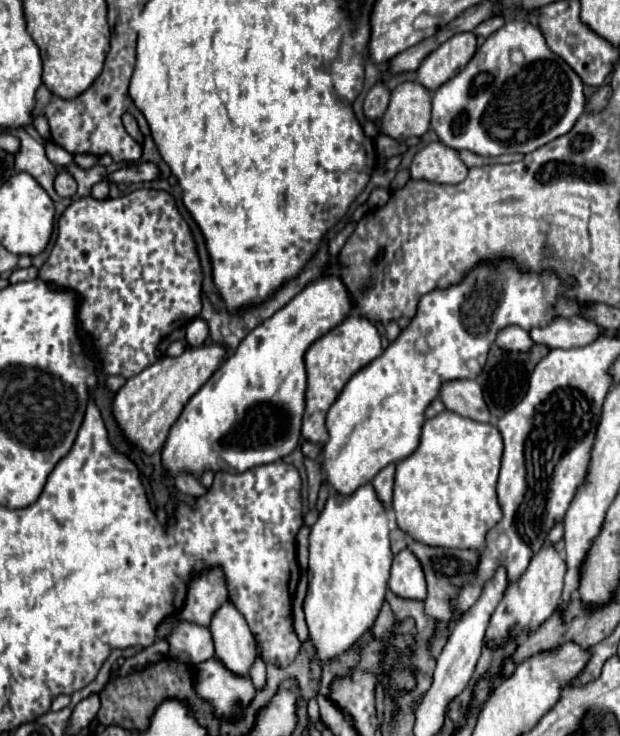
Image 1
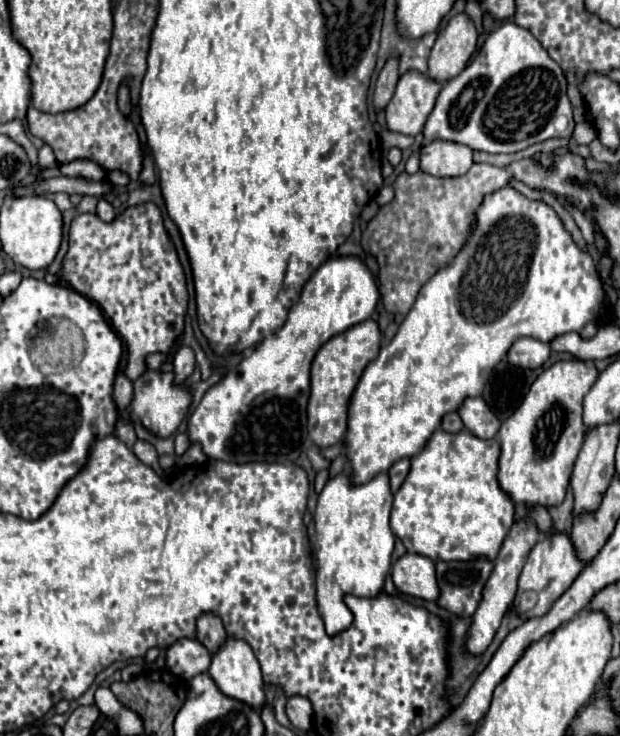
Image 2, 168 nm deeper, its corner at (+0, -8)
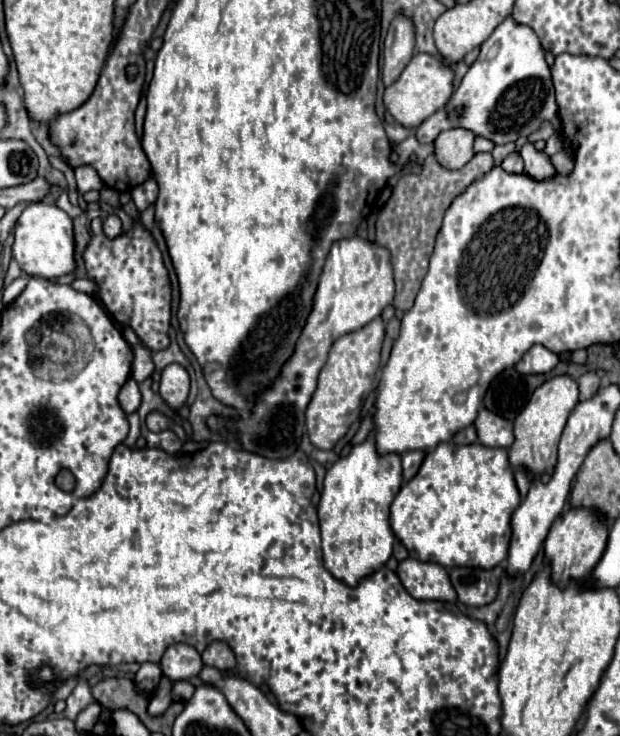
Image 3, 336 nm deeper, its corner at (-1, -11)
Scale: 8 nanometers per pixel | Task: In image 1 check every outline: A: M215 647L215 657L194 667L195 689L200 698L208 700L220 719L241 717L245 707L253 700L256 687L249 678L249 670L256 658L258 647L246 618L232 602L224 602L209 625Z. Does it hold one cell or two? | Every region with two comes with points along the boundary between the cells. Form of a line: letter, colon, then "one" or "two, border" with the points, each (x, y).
A: two, border (215, 657), (235, 673), (248, 676)

